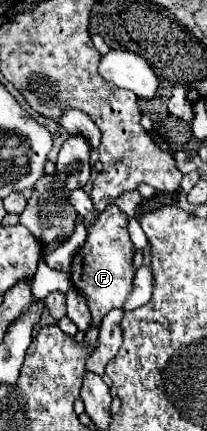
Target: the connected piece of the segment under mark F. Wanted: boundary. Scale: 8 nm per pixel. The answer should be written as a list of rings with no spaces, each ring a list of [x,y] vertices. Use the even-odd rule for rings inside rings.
[[[108,205],[108,209],[100,213],[98,221],[94,225],[88,225],[86,245],[78,251],[72,263],[72,283],[88,301],[92,313],[92,325],[98,327],[102,317],[110,309],[122,307],[124,299],[130,295],[134,279],[132,257],[134,257],[134,245],[128,237],[128,217],[116,205]]]

